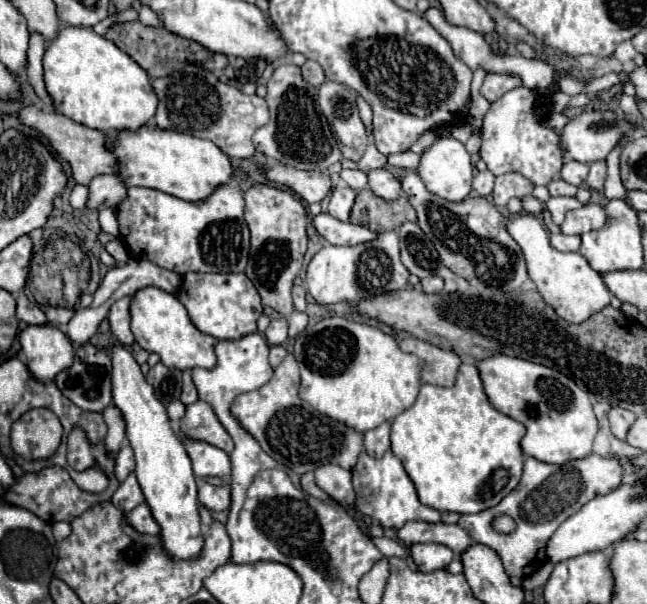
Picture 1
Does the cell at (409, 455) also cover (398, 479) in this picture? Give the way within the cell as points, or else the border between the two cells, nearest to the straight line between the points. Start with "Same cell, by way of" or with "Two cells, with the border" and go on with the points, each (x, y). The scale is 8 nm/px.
Two cells, with the border (390, 450), (401, 461), (405, 473), (409, 475), (411, 481), (415, 484), (419, 501), (423, 505), (427, 505), (427, 507), (440, 511), (442, 514)

